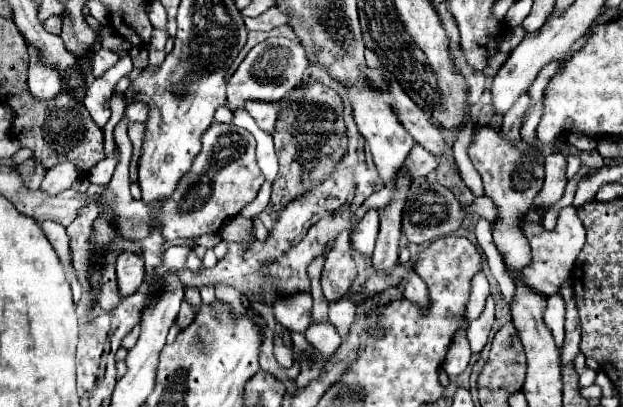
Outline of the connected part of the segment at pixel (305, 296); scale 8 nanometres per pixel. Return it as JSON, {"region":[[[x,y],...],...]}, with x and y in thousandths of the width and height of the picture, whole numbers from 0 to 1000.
{"region":[[[480,720],[464,735],[448,735],[438,749],[441,784],[470,818],[490,818],[499,799],[502,735],[496,720]]]}

